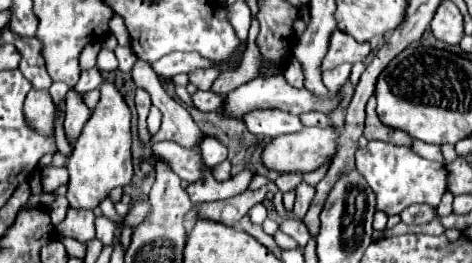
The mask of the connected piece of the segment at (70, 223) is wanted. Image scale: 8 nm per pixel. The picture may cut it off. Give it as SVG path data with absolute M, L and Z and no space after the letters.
M68 210L66 214L66 220L58 226L58 232L62 236L68 236L68 238L74 238L82 244L88 244L90 240L94 240L94 220L96 216L90 212L90 210Z

